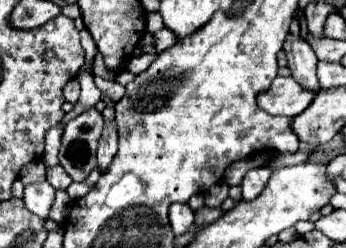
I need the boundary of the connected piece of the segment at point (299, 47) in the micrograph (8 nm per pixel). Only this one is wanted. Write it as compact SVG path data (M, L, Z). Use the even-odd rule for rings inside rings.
M289 35L289 39L285 41L285 53L289 59L289 71L291 77L297 79L297 83L301 83L303 87L309 87L311 91L319 91L321 85L317 83L317 55L311 49L311 45L307 41L303 41L301 37L293 37Z

